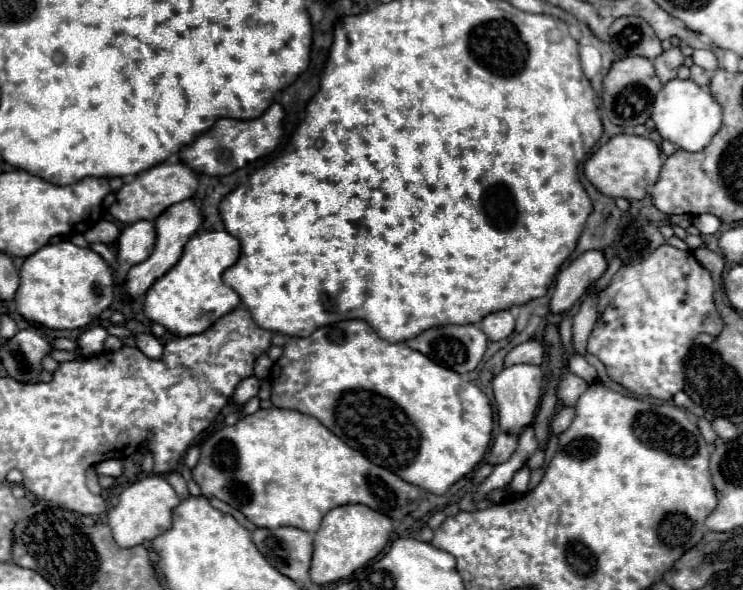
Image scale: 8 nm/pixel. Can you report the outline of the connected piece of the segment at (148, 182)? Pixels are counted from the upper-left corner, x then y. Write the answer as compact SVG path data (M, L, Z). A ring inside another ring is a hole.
M163 162L137 174L135 180L127 182L117 192L117 202L109 208L109 212L117 222L123 224L133 224L137 220L155 220L165 208L191 198L195 192L197 192L197 174L189 166L181 162Z

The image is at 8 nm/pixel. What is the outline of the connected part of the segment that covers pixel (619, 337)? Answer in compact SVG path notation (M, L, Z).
M669 244L659 246L635 266L623 266L603 290L599 308L599 320L591 330L587 350L605 364L607 376L613 382L637 396L651 396L657 400L671 400L679 390L685 388L683 358L693 346L695 338L701 332L717 336L723 328L723 320L713 304L711 272L703 268L691 252L673 248Z

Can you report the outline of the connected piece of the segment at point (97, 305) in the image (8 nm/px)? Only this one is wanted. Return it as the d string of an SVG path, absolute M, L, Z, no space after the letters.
M69 240L47 244L27 256L19 270L19 288L15 292L17 312L35 324L53 330L85 328L113 302L113 270L91 248L79 248Z

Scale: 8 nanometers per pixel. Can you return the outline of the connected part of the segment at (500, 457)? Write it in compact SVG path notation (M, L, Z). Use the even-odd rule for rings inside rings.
M501 432L495 442L493 442L493 448L489 452L489 464L501 464L505 462L517 448L517 440L519 440L519 434L511 434L511 432Z

